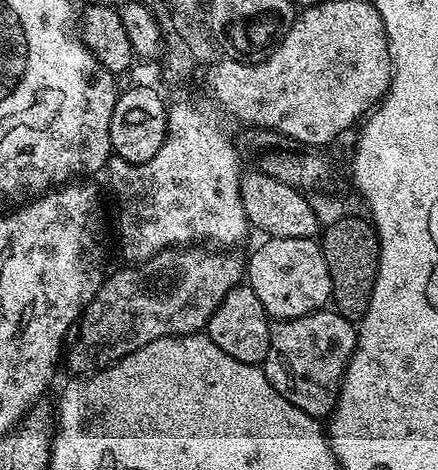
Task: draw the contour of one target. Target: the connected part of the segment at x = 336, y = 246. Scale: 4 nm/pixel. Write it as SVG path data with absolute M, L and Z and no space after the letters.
M355 213L344 216L321 231L321 246L325 265L331 278L330 302L341 317L362 321L369 309L379 268L379 235L375 224L366 218L358 219Z

